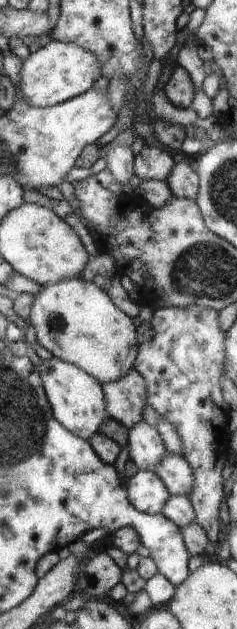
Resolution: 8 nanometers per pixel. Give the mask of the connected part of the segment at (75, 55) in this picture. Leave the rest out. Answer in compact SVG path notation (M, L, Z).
M58 40L30 53L21 65L19 88L32 107L50 107L86 93L100 78L100 63L88 49Z

